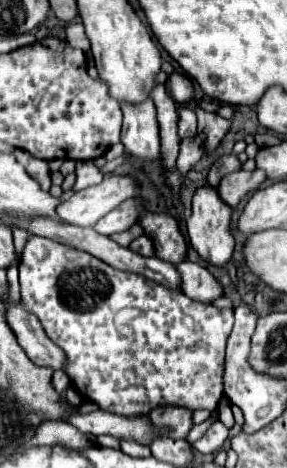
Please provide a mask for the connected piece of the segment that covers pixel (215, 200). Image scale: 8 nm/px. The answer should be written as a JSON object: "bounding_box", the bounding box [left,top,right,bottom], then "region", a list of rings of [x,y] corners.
{"bounding_box":[187,185,235,265],"region":[[[211,185],[199,187],[193,195],[193,213],[187,219],[187,235],[195,251],[211,265],[225,265],[233,255],[235,241],[229,233],[229,221],[231,221],[231,207],[221,201],[217,189]]]}

